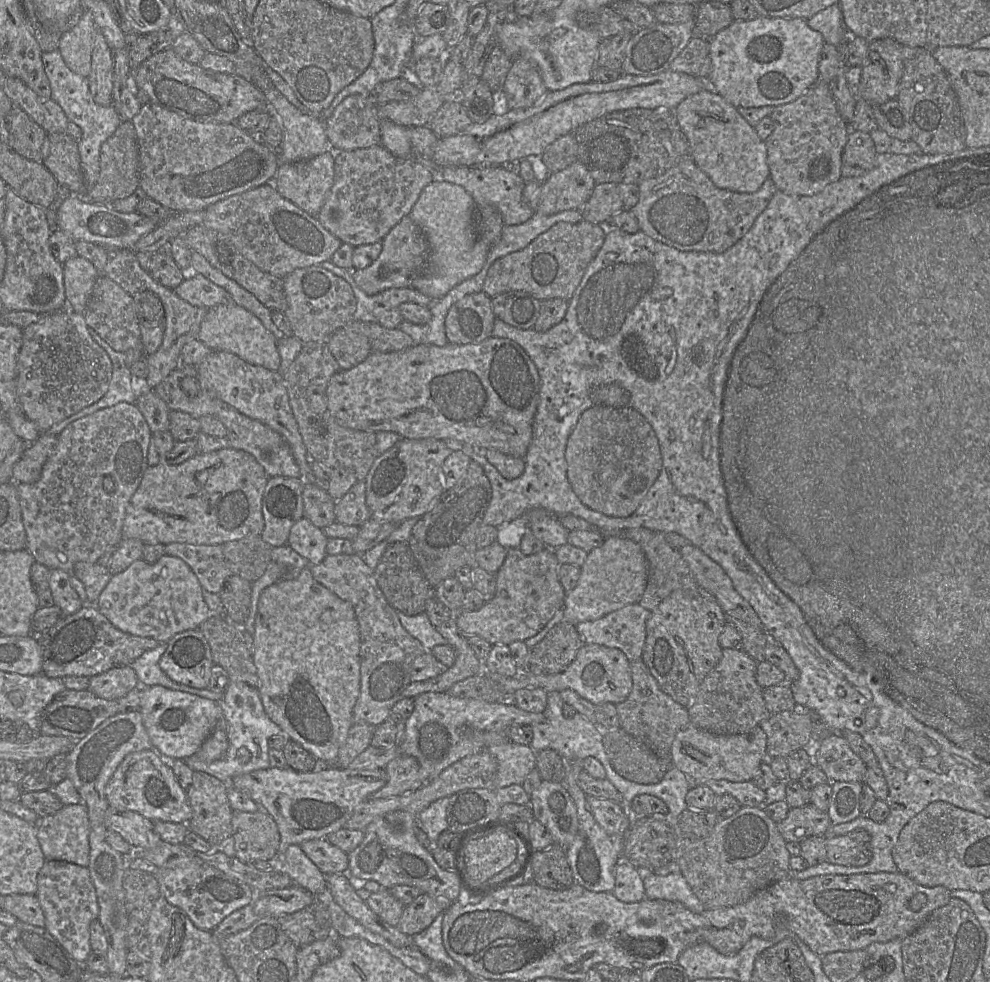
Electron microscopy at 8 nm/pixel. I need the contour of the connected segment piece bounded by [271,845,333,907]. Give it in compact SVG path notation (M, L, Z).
M290 845L284 853L271 859L271 868L289 875L294 885L310 891L315 901L325 904L333 900L326 885L326 876L306 856L299 845Z

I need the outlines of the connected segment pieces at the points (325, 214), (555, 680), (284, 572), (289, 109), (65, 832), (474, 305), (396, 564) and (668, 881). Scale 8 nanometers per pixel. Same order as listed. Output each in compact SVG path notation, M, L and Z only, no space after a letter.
M382 145L335 152L334 183L316 216L319 223L342 243L354 247L382 241L401 219L409 215L423 189L433 182L433 172L421 161L398 157Z
M585 644L574 661L559 674L534 674L525 667L518 668L517 674L513 677L487 673L487 671L484 671L484 675L485 677L481 681L481 697L474 699L488 702L496 702L503 694L515 693L519 689L541 688L546 692L561 692L571 689L594 705L619 704L625 701L632 691L632 674L626 655L619 649L596 644Z
M288 544L273 547L271 561L266 571L259 579L252 583L250 613L241 630L245 630L254 635L258 601L265 588L282 580L296 579L301 571L308 566L312 565Z
M275 86L262 92L272 115L281 121L283 141L279 149L280 163L309 160L331 149L324 122L319 117L301 112Z
M83 802L63 806L53 815L39 819L38 841L46 860L67 861L83 867L89 864L89 818Z
M481 291L464 296L450 307L445 319L449 343L474 344L493 336L496 316L491 299Z
M395 542L384 551L374 575L387 602L398 612L415 616L425 612L426 602L434 596L434 588L421 571L407 542Z
M644 873L645 899L664 899L679 902L694 913L705 909L681 873L658 875Z

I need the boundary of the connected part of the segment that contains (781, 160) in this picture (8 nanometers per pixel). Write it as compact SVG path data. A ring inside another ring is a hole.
M812 87L793 102L773 108L773 131L765 140L769 177L776 191L811 196L841 178L842 152L850 126L839 114L831 94L818 94Z

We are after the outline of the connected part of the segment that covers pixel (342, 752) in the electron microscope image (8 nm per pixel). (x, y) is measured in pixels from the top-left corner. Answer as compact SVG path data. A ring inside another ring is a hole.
M365 722L354 723L349 729L347 739L331 763L332 767L347 768L365 749L371 746L376 726Z

